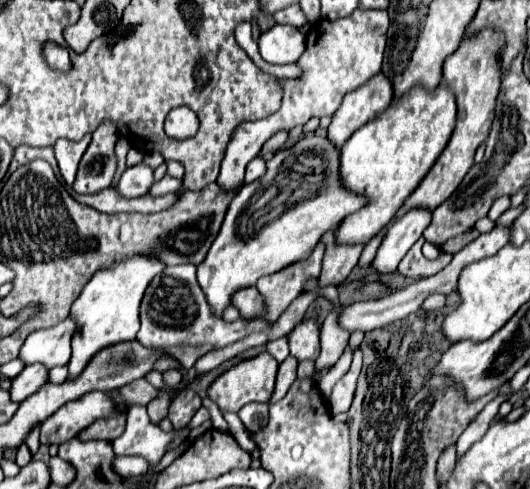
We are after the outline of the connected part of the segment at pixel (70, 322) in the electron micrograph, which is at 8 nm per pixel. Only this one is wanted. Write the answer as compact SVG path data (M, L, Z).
M72 316L58 322L52 328L32 332L20 350L20 360L24 364L40 362L46 368L66 366L72 356L70 340L74 332L76 332L76 322Z

